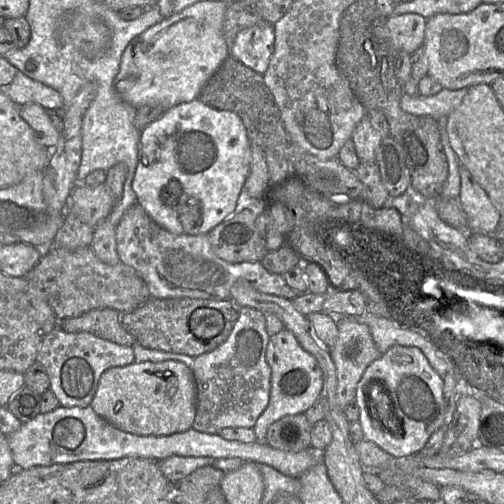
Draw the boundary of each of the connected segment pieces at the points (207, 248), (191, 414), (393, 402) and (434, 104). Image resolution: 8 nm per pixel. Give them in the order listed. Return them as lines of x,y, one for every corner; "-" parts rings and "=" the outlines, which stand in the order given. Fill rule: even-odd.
137,203
132,205
115,227
116,247
120,261
134,268
146,282
150,298
194,298
205,300
230,299
230,289
238,281
248,282
259,292
293,300
299,293
292,289
282,275
265,269
260,262
229,263
215,255
208,235
172,234
158,225
=
178,361
136,362
105,370
90,407
125,432
170,435
192,428
196,414
196,385
190,367
=
392,346
373,361
357,384
355,402
359,407
359,423
365,440
373,442
394,458
416,454
430,436
444,424
444,379
432,368
423,352
416,347
-
370,385
378,386
386,396
387,408
383,414
370,417
367,391
-
380,419
388,426
381,429
374,420
-
387,421
387,422
386,422
-
391,433
394,433
394,437
=
442,88
436,95
429,97
422,95
410,96
403,92
400,107
409,114
430,116
435,120
446,119
462,102
467,91
468,88
459,90

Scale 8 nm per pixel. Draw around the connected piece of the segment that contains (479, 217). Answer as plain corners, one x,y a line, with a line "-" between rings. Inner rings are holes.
459,165
461,181
460,202
467,216
467,232
493,235
501,221
501,215
490,200
486,191
471,173

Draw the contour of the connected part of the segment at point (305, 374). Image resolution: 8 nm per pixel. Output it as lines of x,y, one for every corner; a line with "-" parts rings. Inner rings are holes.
286,328
270,336
266,360
271,369
271,389
268,405
253,427
258,443
266,443
267,430
272,423
284,416
304,413
317,402
324,384
322,370
315,357
304,350

